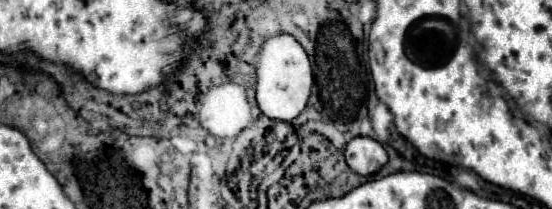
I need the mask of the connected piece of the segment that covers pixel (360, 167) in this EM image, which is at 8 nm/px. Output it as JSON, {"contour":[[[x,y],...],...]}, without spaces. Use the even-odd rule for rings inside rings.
{"contour":[[[358,136],[350,140],[344,154],[350,170],[360,176],[372,176],[388,162],[386,150],[368,136]]]}

